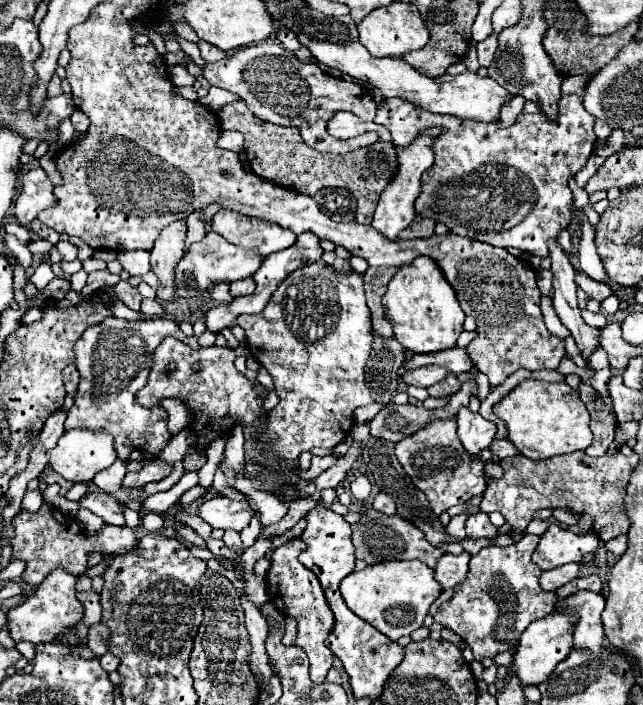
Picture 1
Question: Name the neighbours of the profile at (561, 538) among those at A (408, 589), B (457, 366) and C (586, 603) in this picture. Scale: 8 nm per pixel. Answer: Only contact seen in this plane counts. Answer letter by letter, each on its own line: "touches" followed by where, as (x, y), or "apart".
A: apart
B: apart
C: apart

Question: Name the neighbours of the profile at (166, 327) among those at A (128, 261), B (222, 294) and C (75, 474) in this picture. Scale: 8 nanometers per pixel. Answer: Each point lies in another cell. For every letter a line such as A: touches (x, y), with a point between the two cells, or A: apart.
A: apart
B: apart
C: touches (98, 429)

